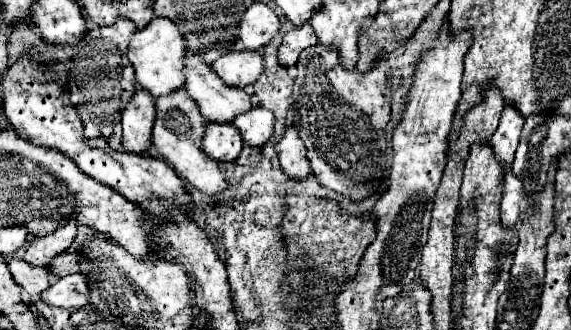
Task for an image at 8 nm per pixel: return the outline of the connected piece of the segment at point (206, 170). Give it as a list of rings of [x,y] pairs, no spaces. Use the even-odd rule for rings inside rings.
[[[186,89],[174,91],[172,95],[164,95],[156,99],[156,121],[152,129],[152,143],[158,153],[172,165],[172,169],[186,179],[190,185],[200,189],[206,195],[216,195],[226,189],[226,177],[220,173],[218,163],[210,159],[204,149],[200,147],[202,133],[204,133],[204,117],[200,115],[196,103],[188,97]]]

